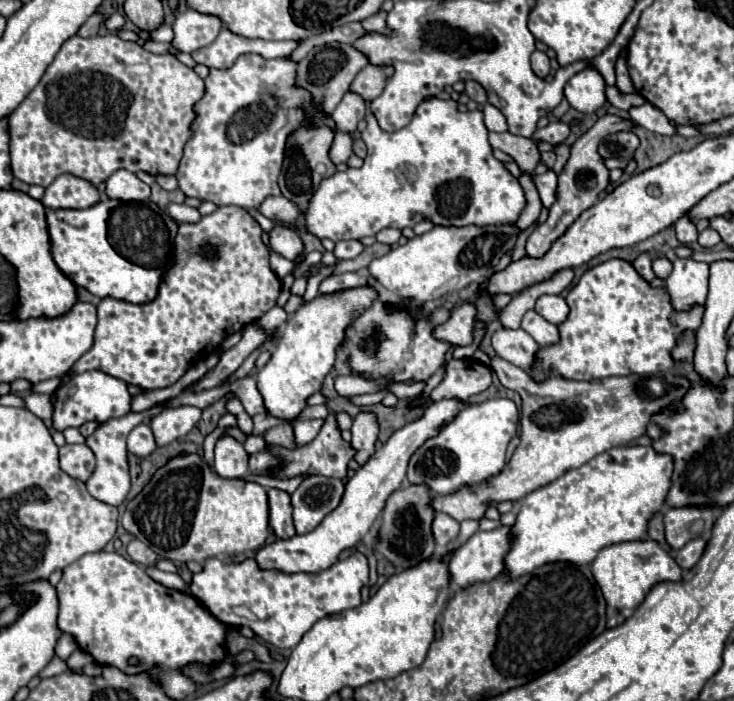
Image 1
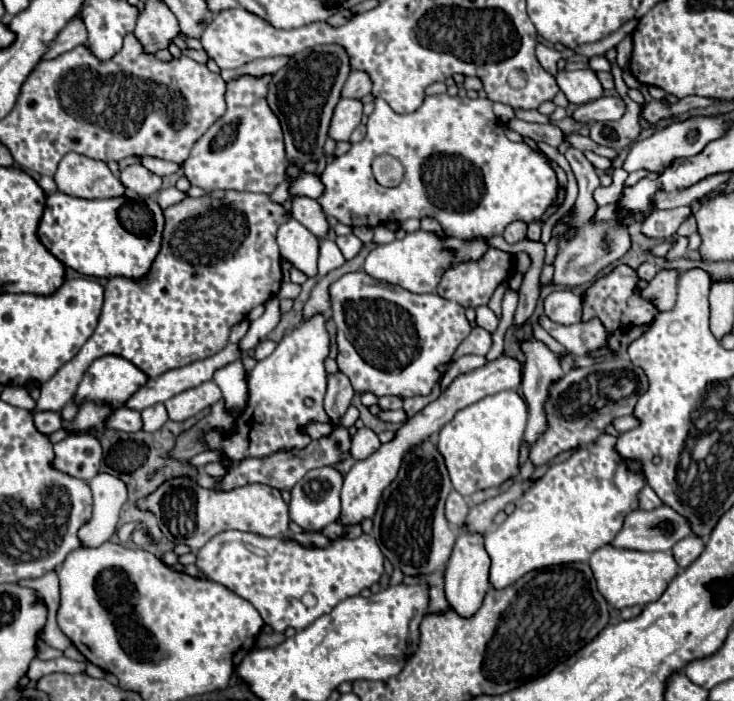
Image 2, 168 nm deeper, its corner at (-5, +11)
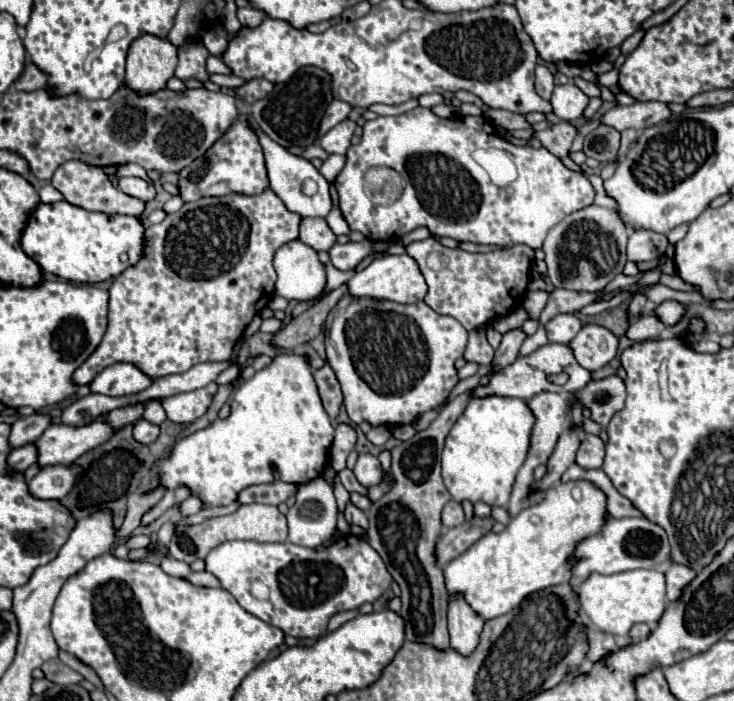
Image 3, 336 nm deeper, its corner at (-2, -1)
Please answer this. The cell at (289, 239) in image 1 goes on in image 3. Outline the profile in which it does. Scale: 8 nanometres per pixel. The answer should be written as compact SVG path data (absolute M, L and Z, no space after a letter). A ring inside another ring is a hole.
M292 240L278 248L274 256L274 268L278 274L276 296L286 300L314 300L326 286L326 270L318 260L316 250L300 240Z

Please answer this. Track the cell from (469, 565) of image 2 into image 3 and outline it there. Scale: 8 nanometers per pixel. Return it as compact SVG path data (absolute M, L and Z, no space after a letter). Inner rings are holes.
M452 596L448 600L450 648L462 656L470 656L480 642L482 628L484 620L460 596Z

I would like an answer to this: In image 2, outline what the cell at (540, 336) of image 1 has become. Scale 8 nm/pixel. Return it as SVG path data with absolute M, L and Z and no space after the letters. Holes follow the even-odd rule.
M539 316L539 324L567 350L571 350L577 356L585 356L601 346L605 346L605 328L599 320L591 322L577 322L573 326L563 326L547 316Z

